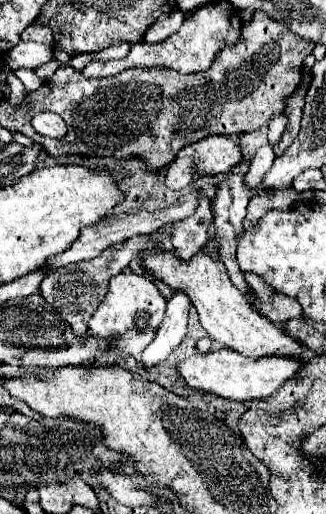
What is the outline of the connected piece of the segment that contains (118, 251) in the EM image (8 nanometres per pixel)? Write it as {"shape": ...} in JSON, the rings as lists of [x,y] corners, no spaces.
{"shape":[[[135,236],[131,240],[125,240],[121,244],[115,244],[111,248],[107,248],[103,254],[99,254],[95,260],[87,260],[87,262],[79,262],[79,264],[69,264],[59,268],[57,272],[51,272],[45,276],[45,280],[41,282],[41,294],[43,298],[59,310],[59,314],[63,314],[63,318],[69,322],[71,330],[79,336],[85,338],[87,332],[87,320],[91,318],[91,314],[95,312],[95,308],[101,304],[105,292],[107,292],[107,284],[109,278],[115,276],[117,272],[123,272],[131,258],[135,254],[141,254],[155,246],[155,242],[151,242],[147,236]]]}

